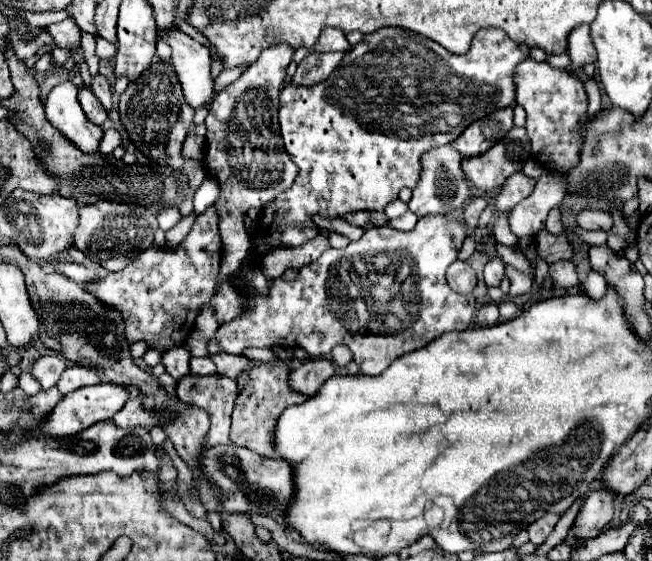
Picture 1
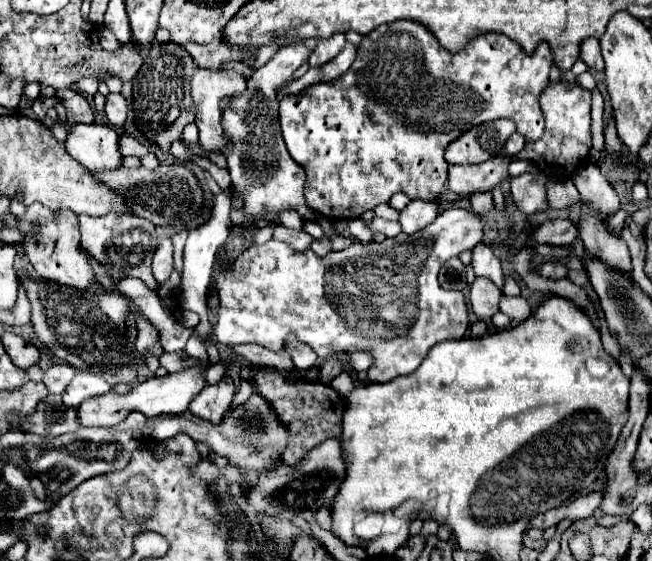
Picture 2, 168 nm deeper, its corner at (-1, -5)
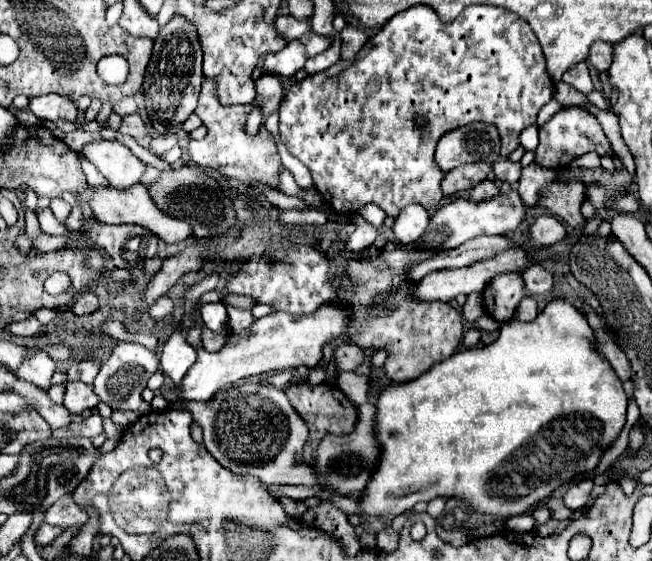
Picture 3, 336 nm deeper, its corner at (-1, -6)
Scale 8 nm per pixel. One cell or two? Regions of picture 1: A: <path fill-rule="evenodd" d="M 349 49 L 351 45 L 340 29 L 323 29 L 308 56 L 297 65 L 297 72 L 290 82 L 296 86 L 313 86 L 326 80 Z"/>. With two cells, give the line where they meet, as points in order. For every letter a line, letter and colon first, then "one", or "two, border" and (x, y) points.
A: two, border (311, 50), (320, 52), (339, 50), (344, 52)

